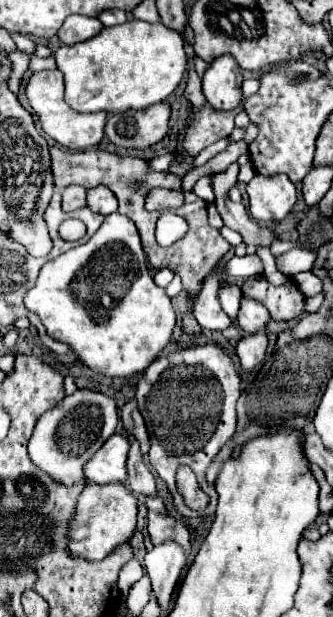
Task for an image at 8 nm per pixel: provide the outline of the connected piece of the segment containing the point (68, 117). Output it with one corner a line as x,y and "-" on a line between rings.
59,70
35,72
25,84
25,94
27,94
27,100
29,100
31,108
35,110
35,114
41,120
43,132
49,134
61,146
71,148
71,150
83,150
83,148
95,146
95,142
101,142
107,114
105,112
101,112
101,114
99,112
97,114
81,114
81,112
75,112
71,106
67,106
65,100
63,100
63,74

